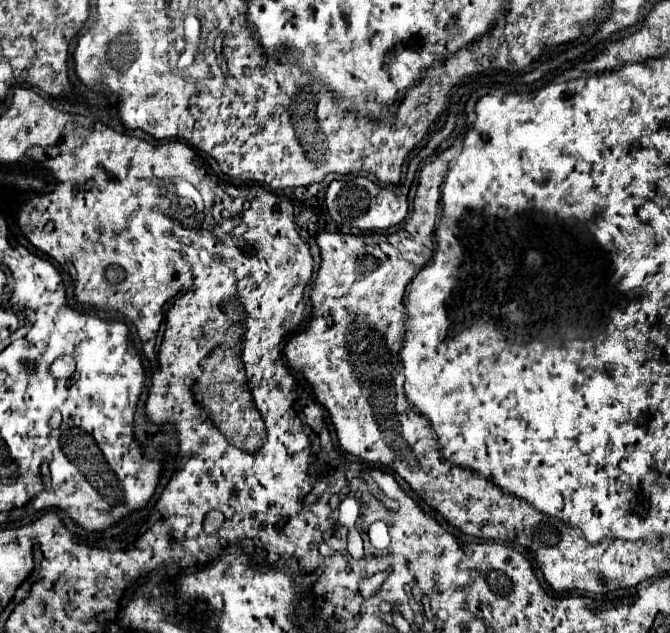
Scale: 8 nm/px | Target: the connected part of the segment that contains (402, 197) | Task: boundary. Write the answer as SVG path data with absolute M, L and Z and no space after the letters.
M364 176L334 180L326 190L326 208L334 222L358 230L388 230L400 224L408 214L408 192L402 188L380 188Z

